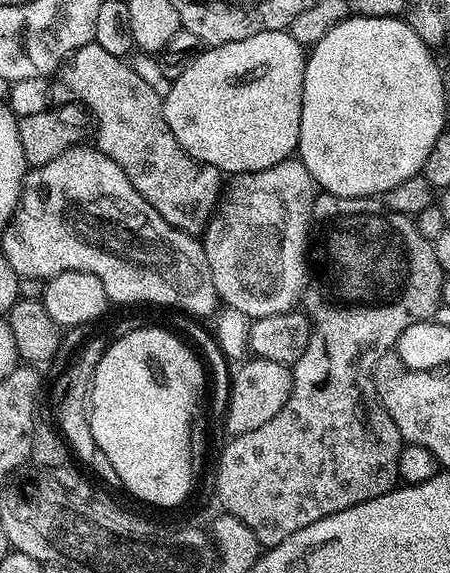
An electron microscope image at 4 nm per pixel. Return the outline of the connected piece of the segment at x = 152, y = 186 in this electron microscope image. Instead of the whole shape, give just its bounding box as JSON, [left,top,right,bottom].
[62,40,222,235]

